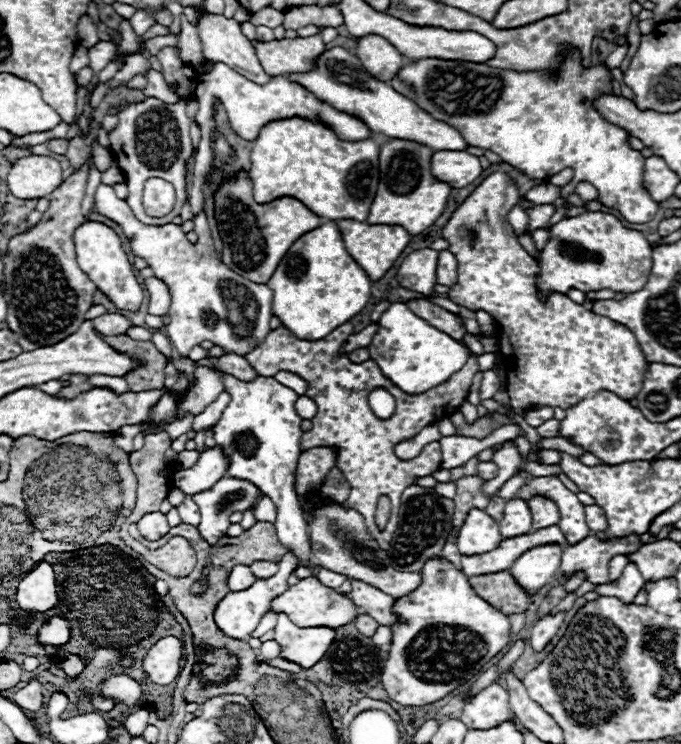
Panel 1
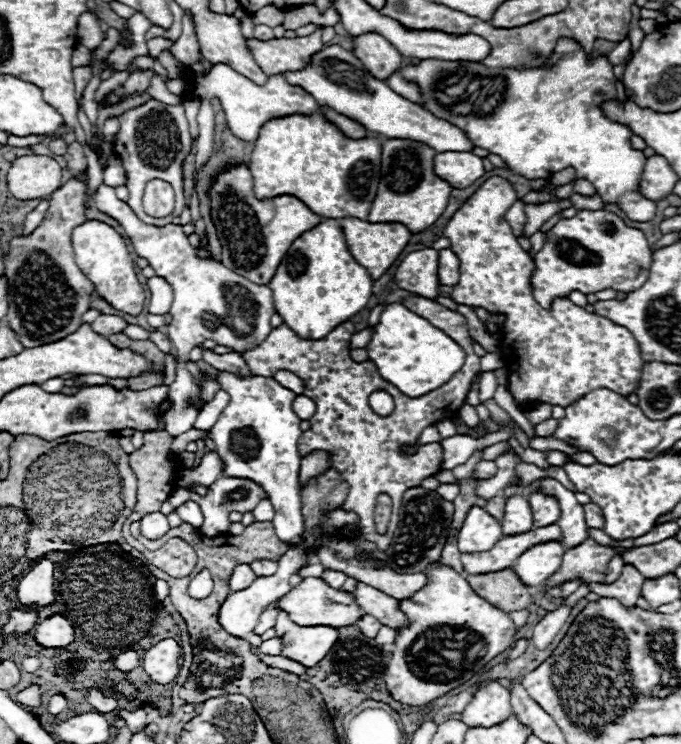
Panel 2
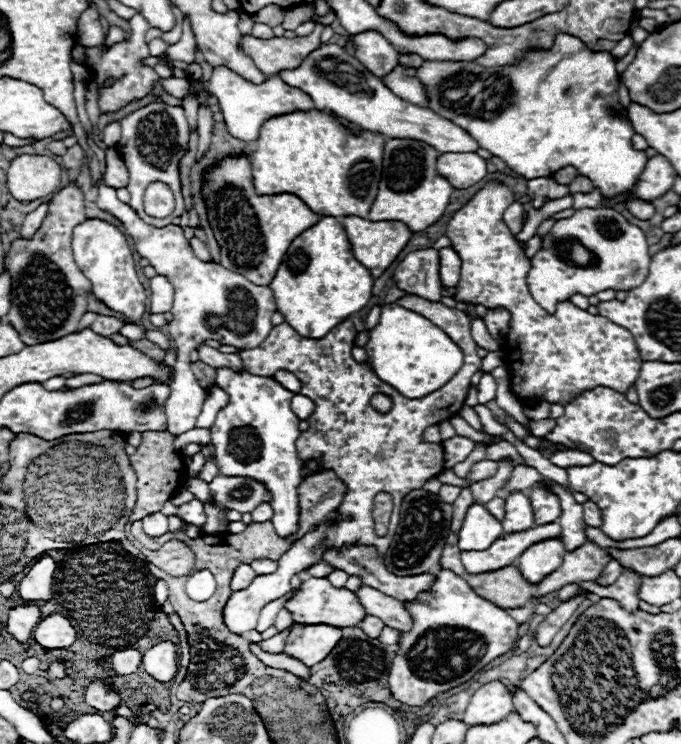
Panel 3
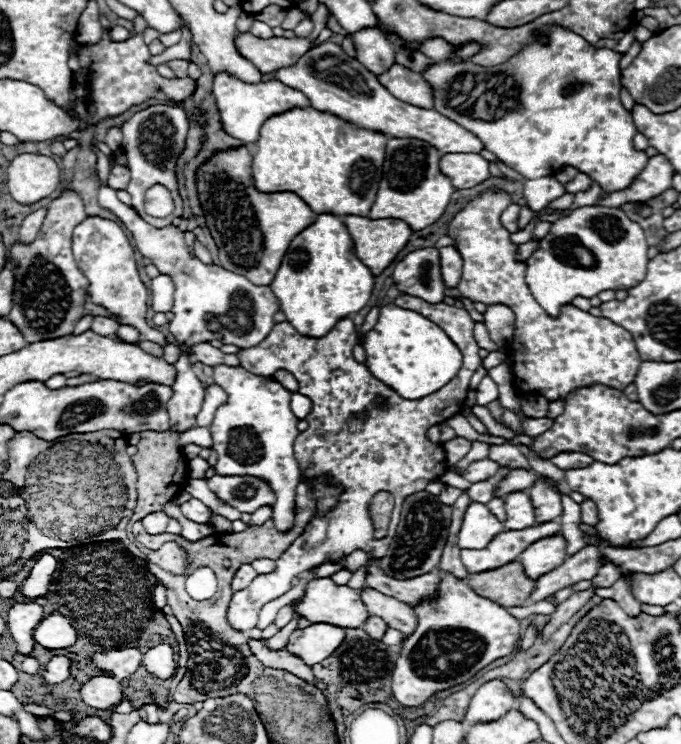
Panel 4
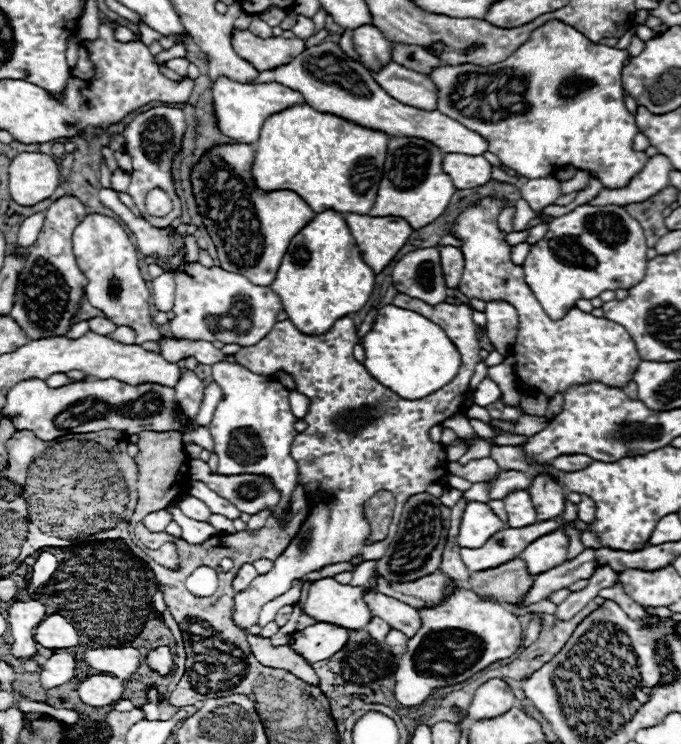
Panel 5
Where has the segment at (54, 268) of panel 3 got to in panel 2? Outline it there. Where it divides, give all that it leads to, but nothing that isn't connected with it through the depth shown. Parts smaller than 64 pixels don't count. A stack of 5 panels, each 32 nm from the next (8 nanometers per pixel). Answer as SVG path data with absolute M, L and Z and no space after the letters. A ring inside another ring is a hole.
M80 176L70 178L48 196L50 208L40 226L28 236L16 236L10 240L10 248L4 256L4 276L8 280L6 320L24 348L52 344L74 334L82 324L82 314L90 308L94 284L78 268L72 246L74 228L86 222L82 206L86 196L84 190L86 184Z

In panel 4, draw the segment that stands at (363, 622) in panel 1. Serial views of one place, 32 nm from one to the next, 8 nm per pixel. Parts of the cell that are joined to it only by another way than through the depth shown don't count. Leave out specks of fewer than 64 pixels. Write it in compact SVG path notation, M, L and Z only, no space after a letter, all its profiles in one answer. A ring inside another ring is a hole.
M370 616L366 622L364 622L364 632L370 636L370 638L374 638L374 640L380 640L382 636L384 636L384 630L388 628L380 618L376 618L376 616Z

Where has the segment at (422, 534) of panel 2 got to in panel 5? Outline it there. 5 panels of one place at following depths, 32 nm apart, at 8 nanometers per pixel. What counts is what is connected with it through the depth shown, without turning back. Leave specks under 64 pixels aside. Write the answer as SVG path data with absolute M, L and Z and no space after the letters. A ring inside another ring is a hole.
M428 492L414 494L406 500L398 534L394 542L388 546L388 554L378 560L378 572L392 582L412 582L414 578L422 578L426 574L432 574L438 570L442 552L448 538L448 526L450 526L450 508L444 506L438 498L430 496Z

